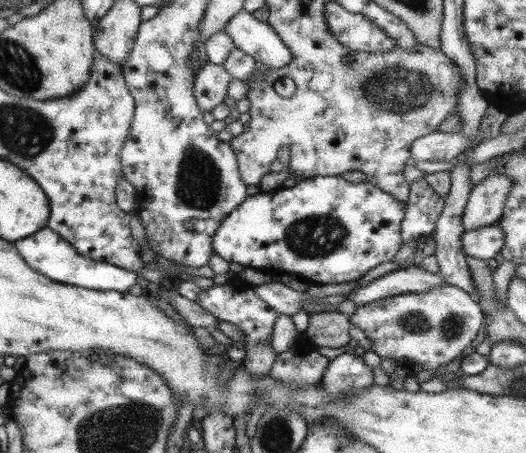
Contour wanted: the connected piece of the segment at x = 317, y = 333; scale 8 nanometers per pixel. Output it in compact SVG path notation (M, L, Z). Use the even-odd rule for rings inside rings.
M338 311L314 312L309 315L308 325L302 331L302 336L316 348L334 349L345 346L349 342L350 326L349 318Z

